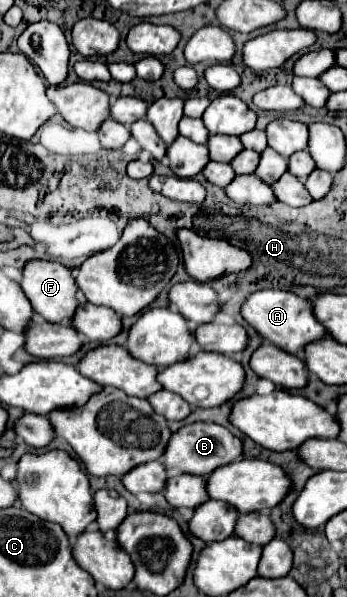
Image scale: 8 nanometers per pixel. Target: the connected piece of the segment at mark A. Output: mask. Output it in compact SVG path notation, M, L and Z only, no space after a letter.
M259 290L245 298L241 304L241 316L247 320L263 338L267 338L271 344L283 348L291 354L301 354L305 344L319 340L325 334L325 328L315 320L311 302L303 300L291 292L285 290Z

